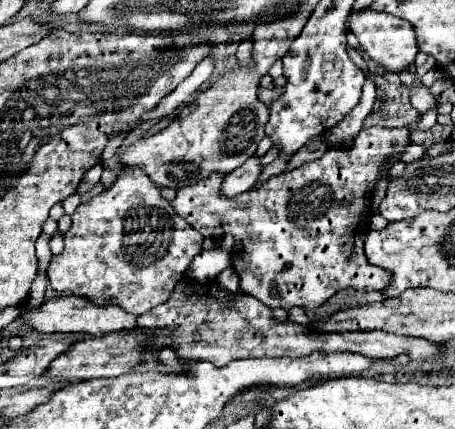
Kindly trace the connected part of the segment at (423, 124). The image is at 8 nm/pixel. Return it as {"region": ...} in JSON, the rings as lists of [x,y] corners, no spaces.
{"region":[[[435,100],[435,109],[429,110],[424,115],[420,116],[419,122],[411,126],[414,130],[427,130],[437,123],[437,107],[439,106],[438,100]]]}

